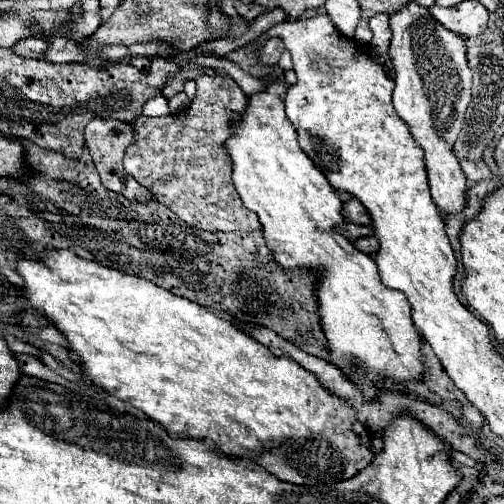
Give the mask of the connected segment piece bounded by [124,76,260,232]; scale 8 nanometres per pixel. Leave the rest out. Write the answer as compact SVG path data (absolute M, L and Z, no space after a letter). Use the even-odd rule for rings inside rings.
M202 76L202 78L198 78L196 86L198 86L196 98L194 98L194 100L190 102L190 106L188 106L186 110L182 110L180 114L168 114L168 116L160 116L160 118L146 118L146 116L142 116L142 122L132 122L134 132L136 132L136 144L134 144L134 146L130 146L130 148L126 150L126 154L124 154L124 170L126 170L130 176L134 176L134 178L136 178L142 186L146 186L148 190L152 190L152 192L154 192L154 196L156 196L156 200L158 200L160 204L168 206L174 214L178 214L178 216L180 216L186 224L190 224L190 226L194 226L194 228L208 230L208 232L260 230L258 216L256 216L254 212L250 212L250 210L242 204L242 200L240 200L240 196L238 196L238 192L236 192L236 188L234 188L234 184L232 184L232 178L230 178L230 174L232 174L232 160L230 160L228 152L224 150L226 140L234 134L234 122L236 122L236 118L238 118L238 116L242 116L242 112L244 112L244 110L246 110L246 106L248 106L248 98L244 96L244 92L238 88L238 84L236 84L230 76L216 76L216 78L206 78L206 76Z

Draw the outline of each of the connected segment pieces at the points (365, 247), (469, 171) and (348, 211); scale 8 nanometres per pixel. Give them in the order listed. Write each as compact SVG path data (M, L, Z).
M370 236L370 238L362 238L362 240L356 240L354 244L356 244L356 248L360 248L364 254L376 254L378 248L380 248L378 238L374 238L374 236Z
M462 162L462 170L464 170L466 178L472 180L472 182L492 178L492 172L490 172L490 168L486 166L486 162Z
M352 198L350 202L346 202L346 204L344 204L342 214L344 214L346 222L354 222L354 224L366 224L366 226L370 226L370 224L372 224L368 210L366 210L366 208L362 206L362 202L360 202L360 200L356 200L356 198Z

